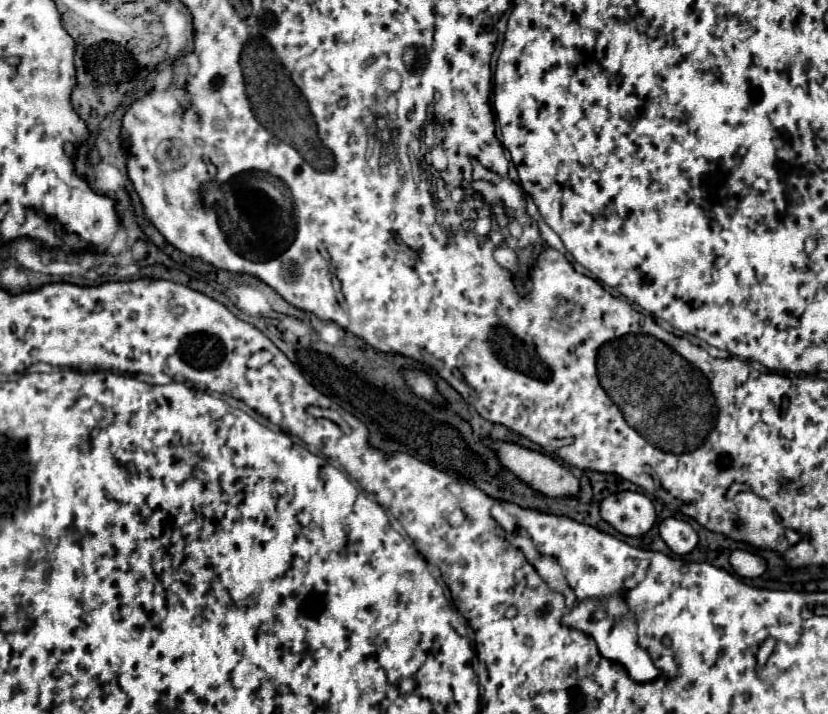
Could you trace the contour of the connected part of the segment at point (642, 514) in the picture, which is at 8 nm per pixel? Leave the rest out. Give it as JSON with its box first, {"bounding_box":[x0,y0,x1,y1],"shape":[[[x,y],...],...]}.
{"bounding_box":[598,492,656,536],"shape":[[[642,492],[610,494],[598,508],[600,516],[624,536],[642,536],[656,522],[654,504]]]}

